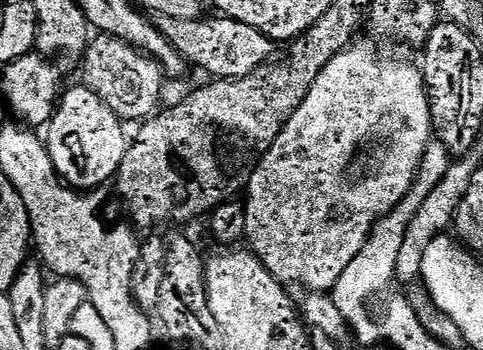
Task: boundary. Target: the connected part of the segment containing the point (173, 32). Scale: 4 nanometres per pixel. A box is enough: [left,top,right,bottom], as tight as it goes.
[155,16,277,79]

